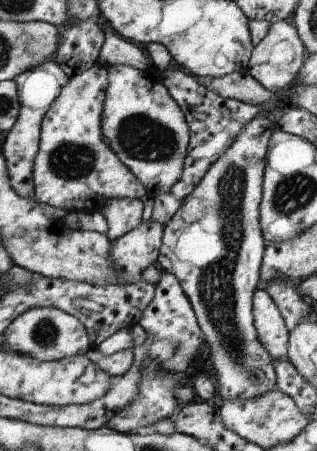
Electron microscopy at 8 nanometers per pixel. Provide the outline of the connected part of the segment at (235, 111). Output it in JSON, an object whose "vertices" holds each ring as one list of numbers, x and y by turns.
{"vertices":[[167,69,160,75,164,85,184,111,191,133,188,157,185,159,184,173,181,175,180,181,168,193,161,193,154,197,152,219,165,227,201,184,209,167,215,164,223,153,226,153,234,141,233,138,261,109,238,100,221,98,209,89,205,89,205,85,201,85,196,77,191,77,189,73,185,73,181,69]]}

